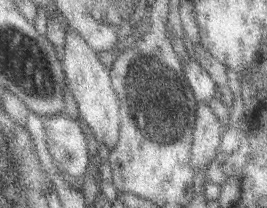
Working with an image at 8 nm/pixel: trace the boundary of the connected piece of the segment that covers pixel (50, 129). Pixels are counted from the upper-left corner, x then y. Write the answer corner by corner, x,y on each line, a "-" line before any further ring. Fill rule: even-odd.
65,113
41,117
48,155
65,177
77,179
85,173
88,159
86,138
75,119

